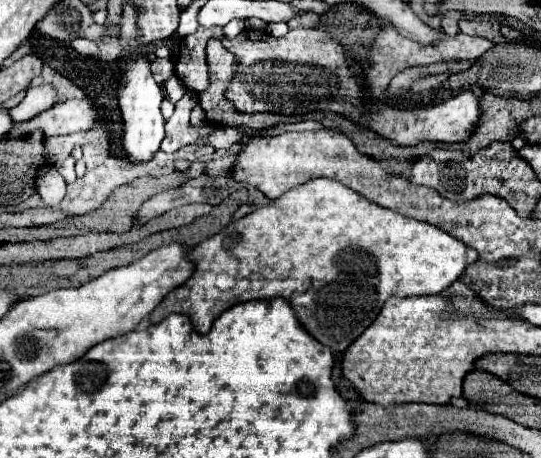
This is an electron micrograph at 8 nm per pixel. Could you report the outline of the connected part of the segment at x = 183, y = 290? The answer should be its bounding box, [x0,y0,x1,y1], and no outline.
[151,179,479,353]

